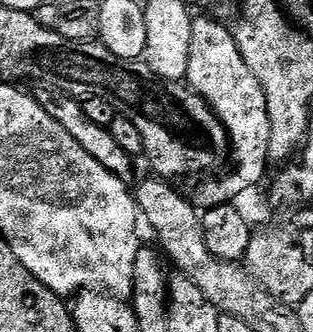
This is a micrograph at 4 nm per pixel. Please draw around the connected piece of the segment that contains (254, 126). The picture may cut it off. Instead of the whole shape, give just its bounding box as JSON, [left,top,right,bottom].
[185,18,271,210]

